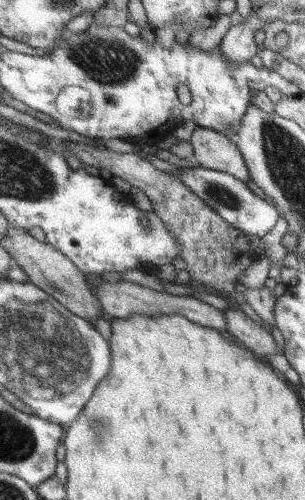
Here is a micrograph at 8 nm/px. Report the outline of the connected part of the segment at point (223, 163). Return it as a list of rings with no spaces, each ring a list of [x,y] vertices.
[[[197,127],[191,135],[193,158],[197,166],[228,172],[245,183],[248,167],[234,139],[214,129]]]

